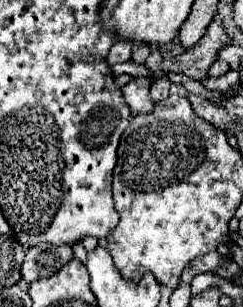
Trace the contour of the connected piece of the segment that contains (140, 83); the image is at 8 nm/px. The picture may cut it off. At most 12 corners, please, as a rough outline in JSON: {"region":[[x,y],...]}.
{"region":[[135,77],[121,91],[131,115],[151,113],[151,79]]}

